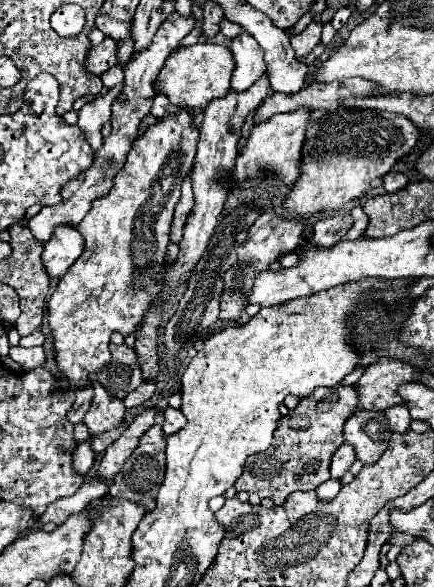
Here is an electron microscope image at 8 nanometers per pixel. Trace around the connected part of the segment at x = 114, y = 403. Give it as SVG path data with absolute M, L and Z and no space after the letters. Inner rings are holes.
M97 380L91 382L91 388L95 390L95 396L93 396L89 412L83 418L89 432L99 434L99 432L107 432L107 430L117 428L125 416L123 400L113 398Z

